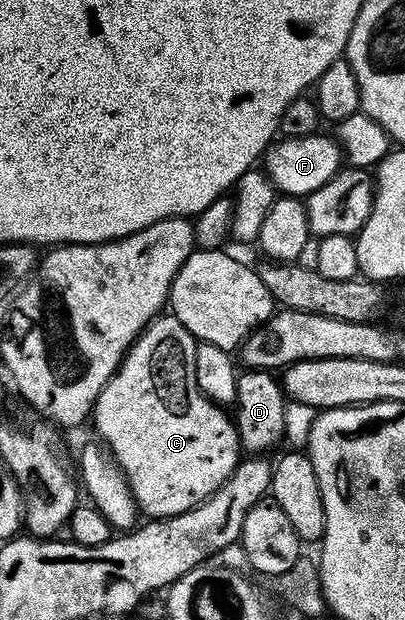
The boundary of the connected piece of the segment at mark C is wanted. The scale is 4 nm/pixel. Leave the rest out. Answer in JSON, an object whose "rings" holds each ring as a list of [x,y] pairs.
{"rings":[[[160,316],[154,318],[151,323],[143,329],[143,333],[136,338],[135,343],[123,358],[123,363],[116,370],[115,375],[105,384],[105,388],[100,392],[99,399],[95,401],[93,411],[93,423],[95,422],[95,430],[103,437],[102,445],[109,451],[110,457],[114,464],[118,466],[120,472],[123,473],[127,481],[128,488],[135,498],[138,509],[142,511],[148,519],[168,518],[169,516],[177,516],[181,512],[191,510],[200,502],[210,498],[211,494],[221,488],[221,484],[225,484],[225,480],[229,480],[229,476],[239,467],[241,461],[241,447],[239,445],[239,433],[235,427],[232,415],[228,413],[224,407],[216,404],[207,395],[199,391],[197,384],[197,376],[195,375],[195,347],[197,345],[196,338],[191,335],[185,328],[185,324],[181,324],[181,320],[177,320],[174,316]]]}

